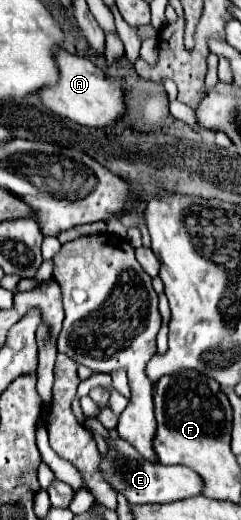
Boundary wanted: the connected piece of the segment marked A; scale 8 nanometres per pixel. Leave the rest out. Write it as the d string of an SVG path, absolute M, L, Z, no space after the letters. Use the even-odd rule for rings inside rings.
M62 48L54 50L54 62L58 68L58 80L52 86L44 86L36 92L40 102L50 108L54 114L72 120L82 126L108 126L124 114L122 88L118 82L104 76L88 58L74 56Z

